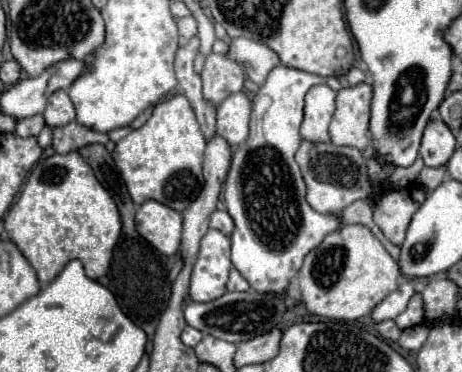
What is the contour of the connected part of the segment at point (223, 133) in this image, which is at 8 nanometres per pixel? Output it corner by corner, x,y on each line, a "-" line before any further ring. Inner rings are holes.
239,92
229,96
217,108
217,134
229,142
229,146
241,146
249,134
251,100

